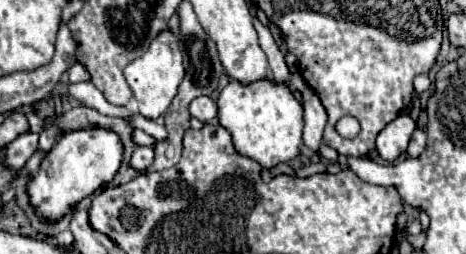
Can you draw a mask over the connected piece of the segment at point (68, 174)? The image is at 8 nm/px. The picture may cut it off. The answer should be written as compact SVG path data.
M109 128L65 132L41 162L39 174L31 178L31 182L27 184L31 204L37 208L41 218L57 220L67 212L71 212L79 200L93 194L101 186L109 184L115 178L121 160L123 160L123 144L117 132Z

